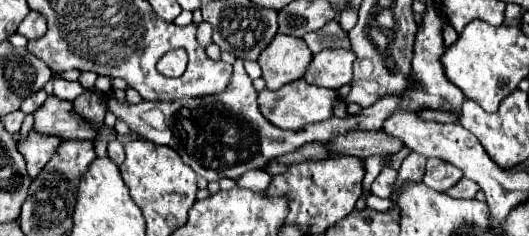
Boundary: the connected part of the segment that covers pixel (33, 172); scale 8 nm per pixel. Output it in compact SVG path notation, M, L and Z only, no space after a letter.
M34 130L30 132L26 142L18 142L18 150L26 160L28 166L28 174L30 178L36 178L38 172L48 164L48 160L56 154L58 146L62 144L60 138L56 136L44 136L44 134L36 134Z

